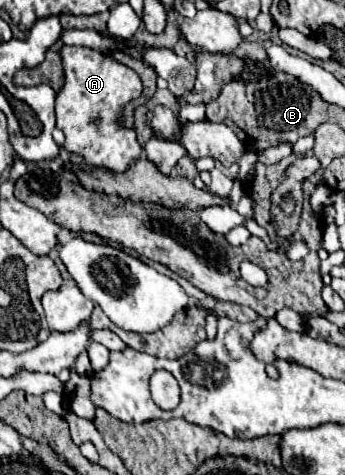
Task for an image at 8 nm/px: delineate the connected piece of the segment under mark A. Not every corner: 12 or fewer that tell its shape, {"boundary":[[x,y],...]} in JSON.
{"boundary":[[63,45],[57,127],[91,167],[127,171],[141,155],[123,109],[139,75]]}

